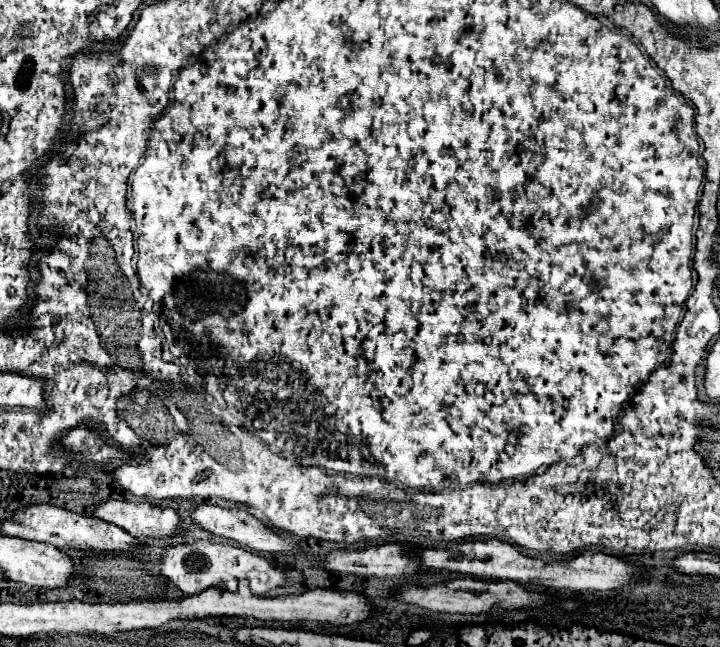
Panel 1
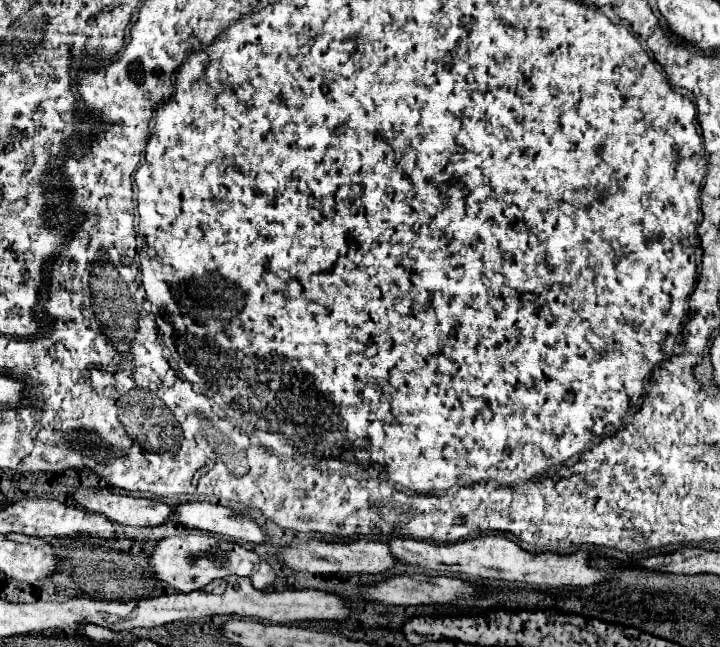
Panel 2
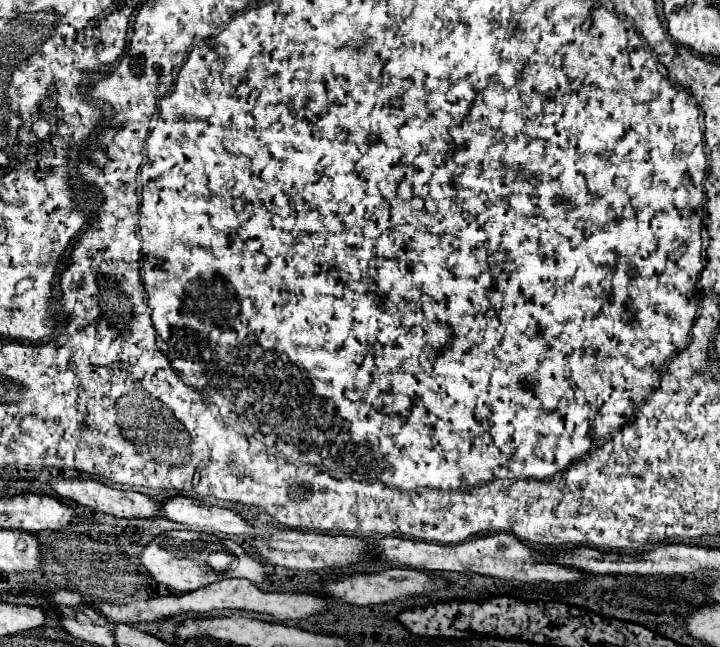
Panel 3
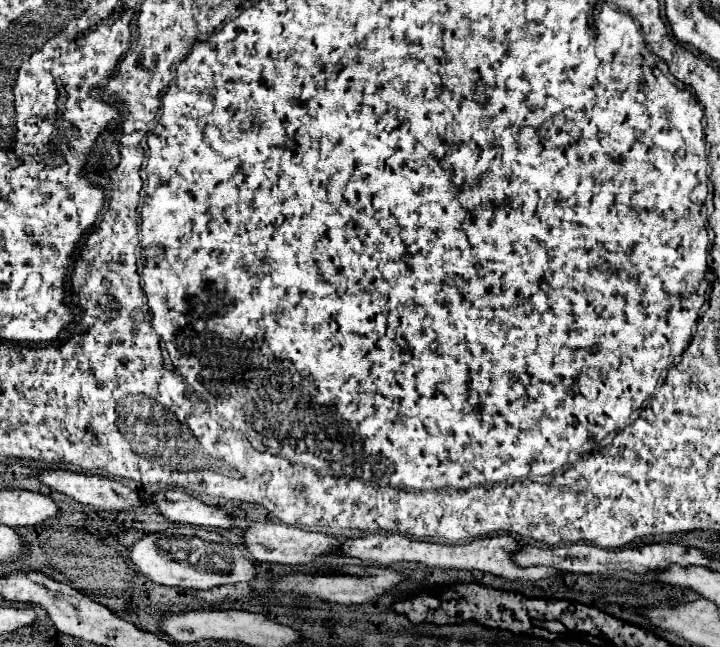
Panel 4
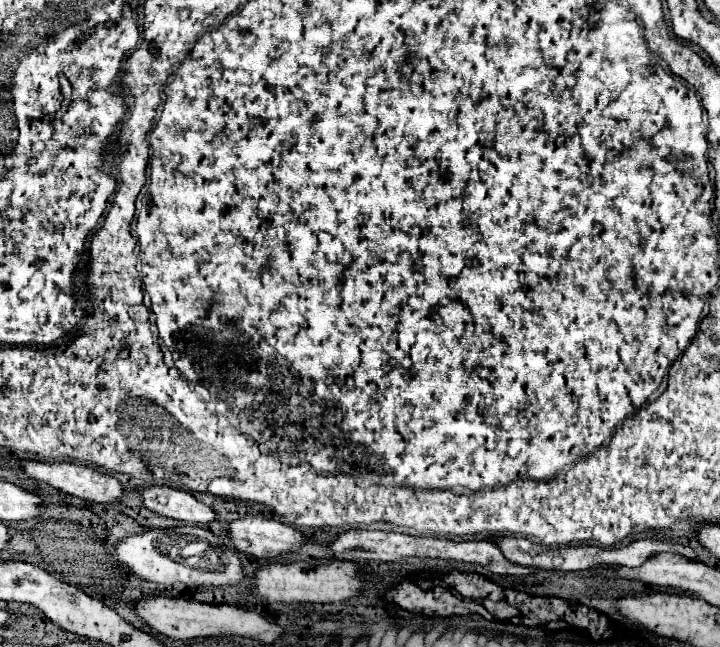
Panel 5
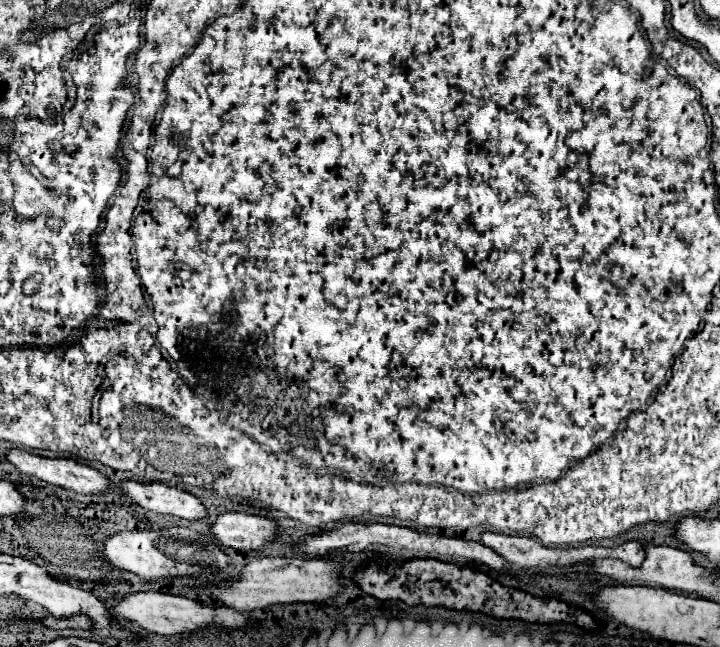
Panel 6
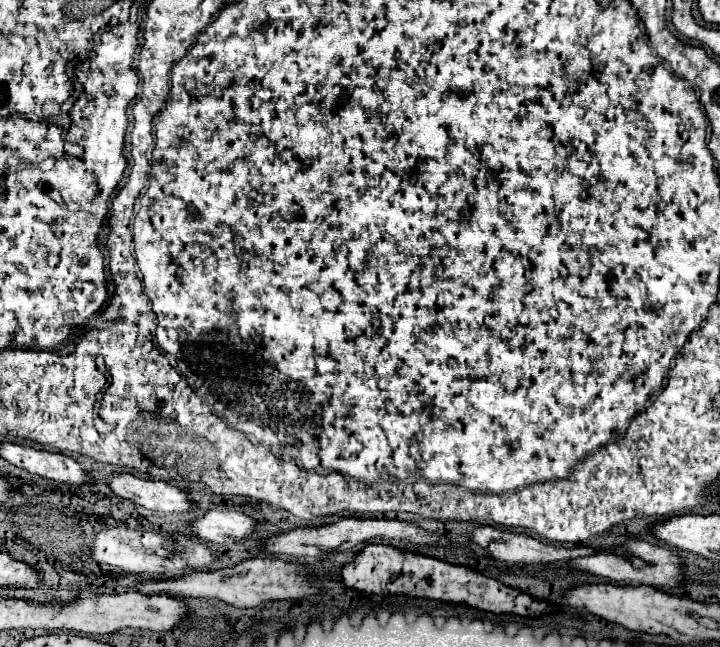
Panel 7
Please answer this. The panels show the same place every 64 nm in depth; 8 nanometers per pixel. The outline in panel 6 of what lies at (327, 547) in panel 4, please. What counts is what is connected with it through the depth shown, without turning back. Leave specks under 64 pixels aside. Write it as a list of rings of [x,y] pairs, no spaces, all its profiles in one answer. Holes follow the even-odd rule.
[[[224,512],[210,526],[210,534],[234,550],[260,550],[276,534],[276,522],[264,516]]]

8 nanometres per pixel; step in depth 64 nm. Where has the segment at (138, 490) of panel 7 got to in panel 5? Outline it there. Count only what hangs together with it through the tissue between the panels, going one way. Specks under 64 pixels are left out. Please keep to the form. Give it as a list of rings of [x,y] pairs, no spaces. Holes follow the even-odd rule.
[[[148,486],[138,488],[142,504],[162,516],[186,520],[186,522],[212,522],[216,518],[214,510],[196,500],[190,492],[174,490],[168,486]]]

